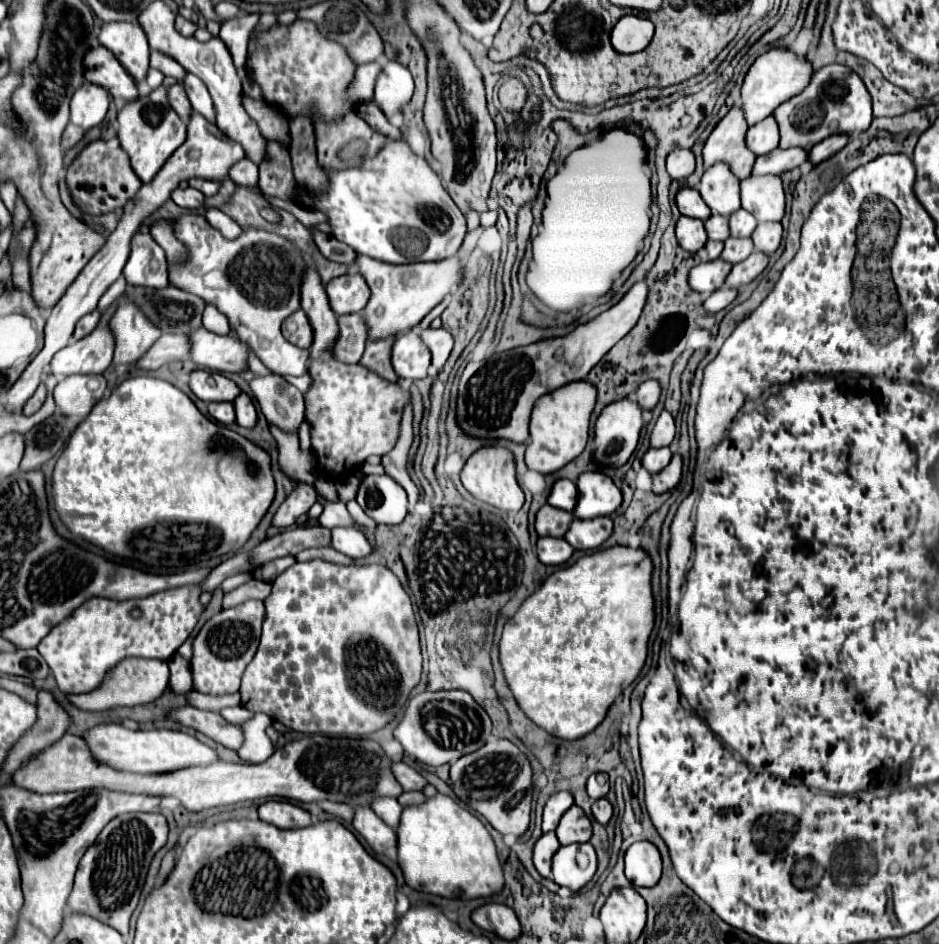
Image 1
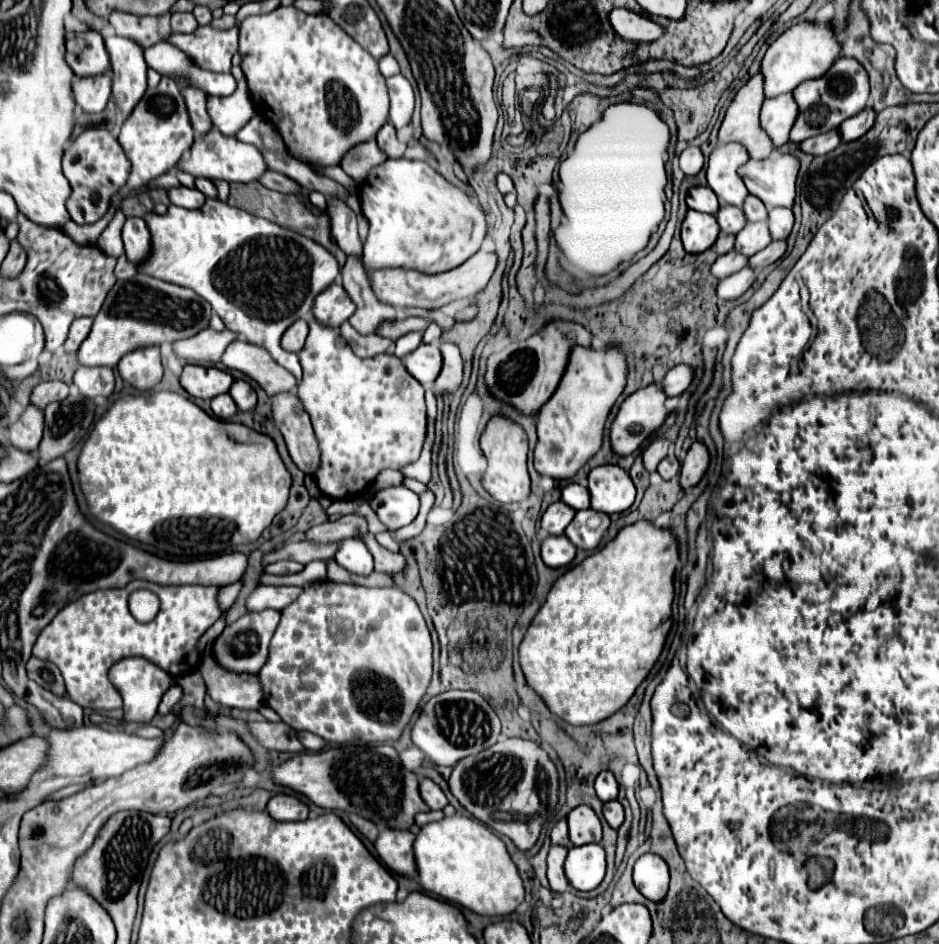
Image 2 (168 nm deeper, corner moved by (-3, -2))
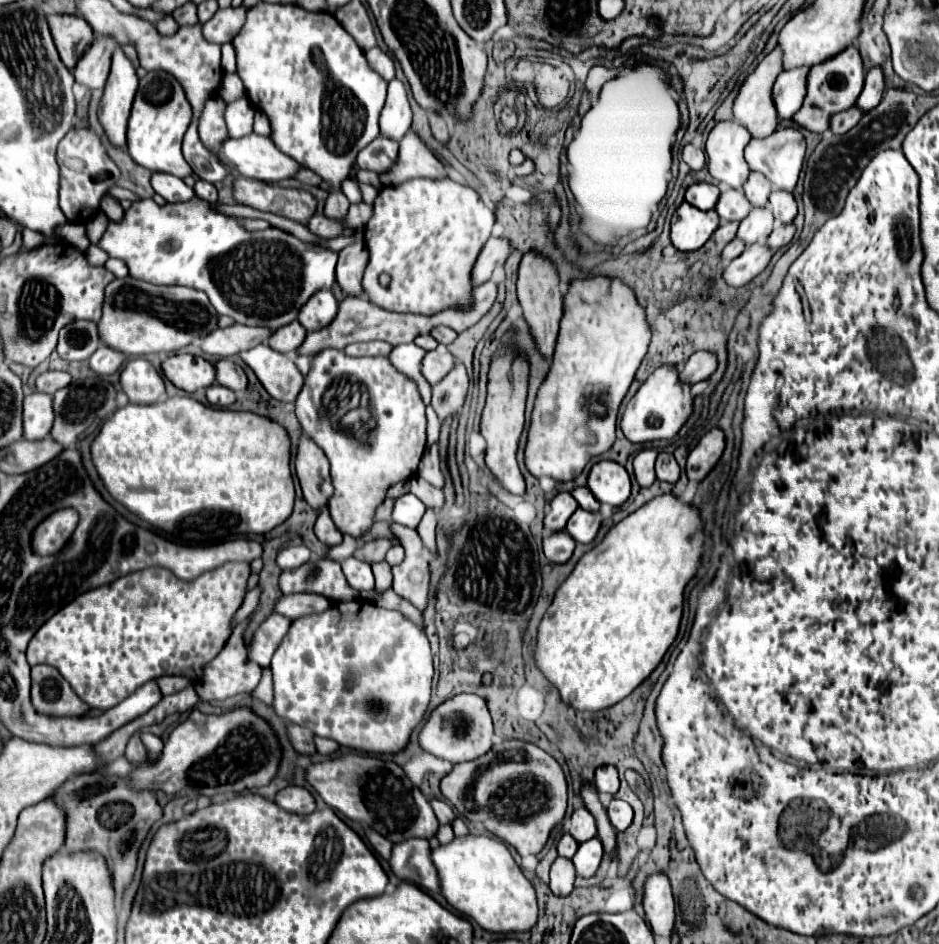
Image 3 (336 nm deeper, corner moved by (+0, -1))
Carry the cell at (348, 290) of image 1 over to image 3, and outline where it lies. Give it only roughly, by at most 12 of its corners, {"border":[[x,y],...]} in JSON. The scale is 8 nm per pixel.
{"border":[[318,291],[298,313],[306,331],[332,323],[338,301],[332,291]]}

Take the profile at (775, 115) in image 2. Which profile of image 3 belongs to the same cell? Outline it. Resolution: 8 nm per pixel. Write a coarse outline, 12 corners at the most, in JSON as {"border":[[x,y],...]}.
{"border":[[810,67],[786,69],[774,83],[780,119],[804,101]]}

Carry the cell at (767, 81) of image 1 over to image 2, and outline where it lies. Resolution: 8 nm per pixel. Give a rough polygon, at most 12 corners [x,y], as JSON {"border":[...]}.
{"border":[[791,26],[761,62],[765,98],[821,78],[837,58],[831,26]]}

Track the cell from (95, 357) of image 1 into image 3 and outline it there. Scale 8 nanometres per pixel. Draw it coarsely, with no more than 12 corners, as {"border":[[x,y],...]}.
{"border":[[140,279],[106,287],[102,341],[178,351],[218,327],[206,293]]}

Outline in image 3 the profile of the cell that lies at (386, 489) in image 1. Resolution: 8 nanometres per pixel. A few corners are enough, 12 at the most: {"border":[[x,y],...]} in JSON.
{"border":[[406,493],[396,499],[392,521],[416,529],[424,503]]}

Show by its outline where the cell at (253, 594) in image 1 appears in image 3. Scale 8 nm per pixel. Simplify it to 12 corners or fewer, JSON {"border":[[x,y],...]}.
{"border":[[284,595],[276,611],[288,619],[322,613],[330,607],[322,595]]}

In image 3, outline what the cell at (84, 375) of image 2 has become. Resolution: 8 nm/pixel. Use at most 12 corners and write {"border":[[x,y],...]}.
{"border":[[100,345],[90,357],[90,369],[112,375],[126,361],[126,355]]}

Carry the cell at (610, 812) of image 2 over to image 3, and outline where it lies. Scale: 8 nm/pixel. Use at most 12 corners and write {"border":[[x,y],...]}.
{"border":[[612,799],[608,805],[610,823],[626,831],[634,811],[626,801]]}

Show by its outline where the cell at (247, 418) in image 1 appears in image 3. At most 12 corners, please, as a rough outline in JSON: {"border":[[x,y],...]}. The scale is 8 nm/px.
{"border":[[220,359],[216,383],[236,393],[246,389],[248,379],[240,365]]}

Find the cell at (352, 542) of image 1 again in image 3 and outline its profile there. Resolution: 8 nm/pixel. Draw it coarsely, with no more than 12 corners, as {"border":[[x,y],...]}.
{"border":[[348,557],[342,571],[352,589],[372,591],[374,575],[368,563]]}

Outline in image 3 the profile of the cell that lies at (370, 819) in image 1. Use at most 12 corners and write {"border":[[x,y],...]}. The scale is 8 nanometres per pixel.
{"border":[[408,839],[392,849],[398,879],[440,893],[428,839]]}

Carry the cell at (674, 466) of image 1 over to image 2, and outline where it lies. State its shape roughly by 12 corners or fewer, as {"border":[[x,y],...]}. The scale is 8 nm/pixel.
{"border":[[695,442],[689,448],[679,486],[695,486],[709,464],[707,448]]}

